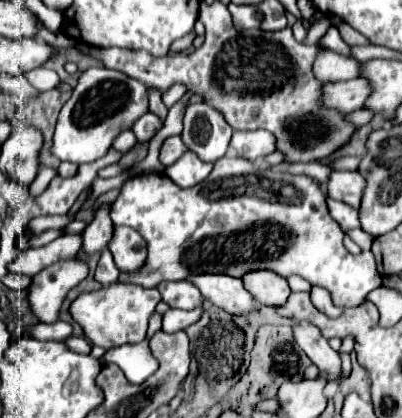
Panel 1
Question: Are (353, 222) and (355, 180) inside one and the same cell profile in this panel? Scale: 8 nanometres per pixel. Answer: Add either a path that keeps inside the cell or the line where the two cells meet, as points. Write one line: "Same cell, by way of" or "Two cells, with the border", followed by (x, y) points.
Two cells, with the border (327, 196), (329, 198), (332, 198), (333, 200), (344, 202), (345, 204), (348, 204), (349, 206), (358, 209)

